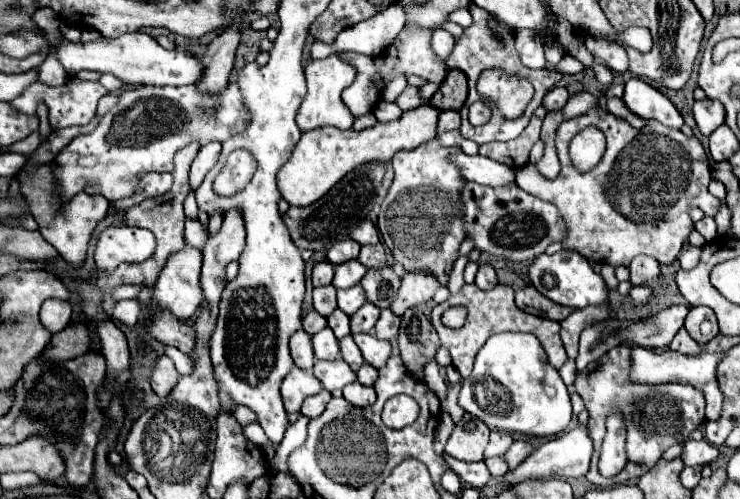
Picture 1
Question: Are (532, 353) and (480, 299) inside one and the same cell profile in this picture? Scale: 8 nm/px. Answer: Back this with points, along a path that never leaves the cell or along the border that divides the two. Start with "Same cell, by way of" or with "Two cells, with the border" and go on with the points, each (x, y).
Two cells, with the border (485, 344), (491, 336), (501, 332), (534, 334), (534, 337), (538, 338), (543, 350), (545, 350), (549, 364), (555, 370)

